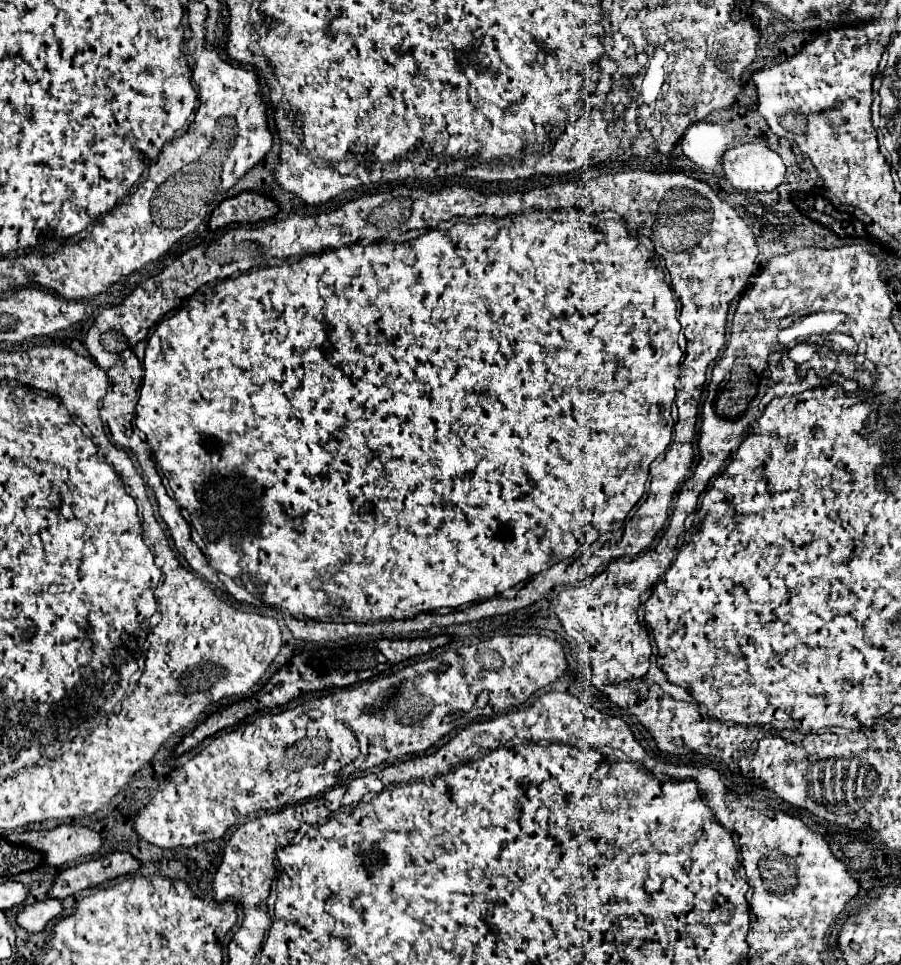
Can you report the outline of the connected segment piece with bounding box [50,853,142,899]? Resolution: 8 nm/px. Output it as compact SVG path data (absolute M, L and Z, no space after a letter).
M108 853L90 863L80 863L62 871L54 881L54 887L50 889L50 897L64 899L82 889L102 885L104 881L110 881L114 877L134 873L140 867L142 867L142 861L132 857L130 853Z

